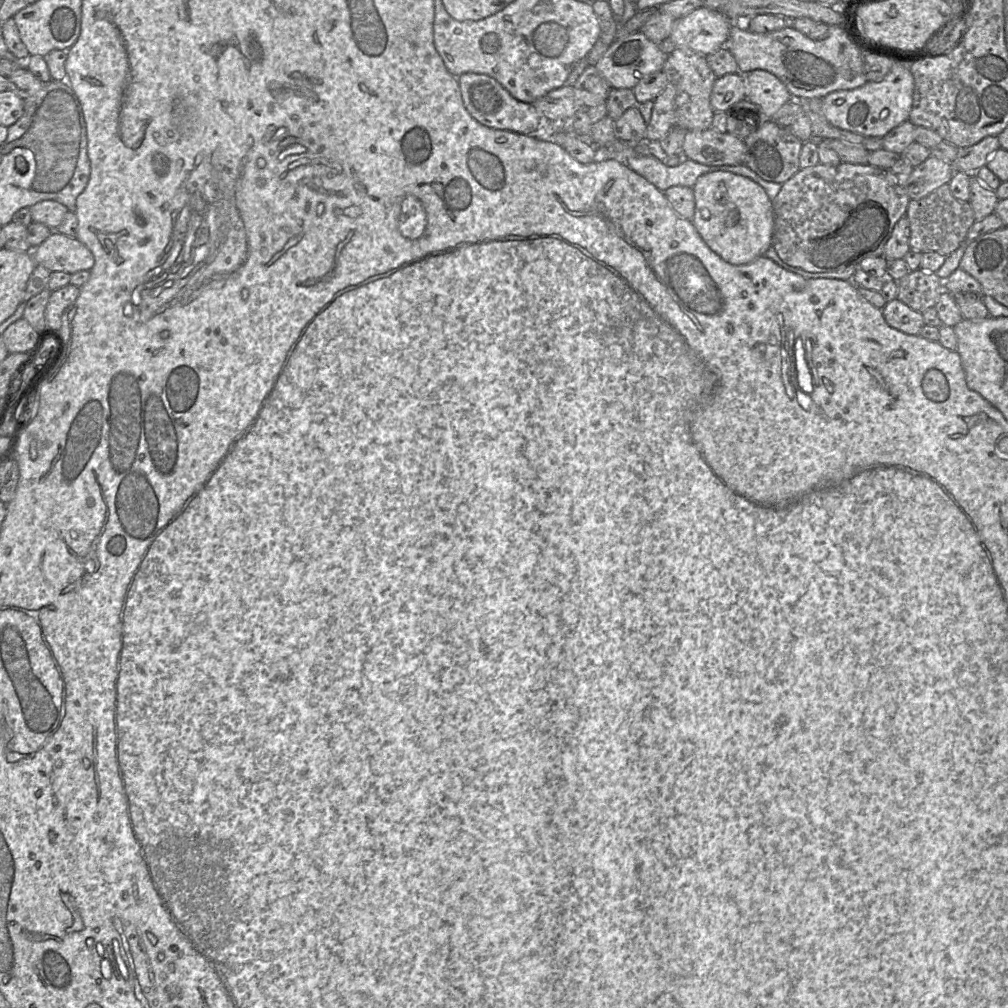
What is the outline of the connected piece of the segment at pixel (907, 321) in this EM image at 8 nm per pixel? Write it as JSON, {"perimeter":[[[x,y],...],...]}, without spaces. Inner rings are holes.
{"perimeter":[[[898,299],[887,302],[882,309],[882,314],[890,327],[905,334],[919,335],[924,326],[923,315]]]}

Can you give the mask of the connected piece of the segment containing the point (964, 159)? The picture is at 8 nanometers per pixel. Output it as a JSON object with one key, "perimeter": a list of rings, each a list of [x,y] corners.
{"perimeter":[[[988,136],[980,142],[964,148],[958,148],[957,158],[951,163],[954,171],[963,171],[970,177],[986,166],[989,157],[1000,148],[998,136]]]}

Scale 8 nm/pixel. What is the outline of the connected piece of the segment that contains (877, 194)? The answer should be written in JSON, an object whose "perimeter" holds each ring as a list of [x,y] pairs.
{"perimeter":[[[841,162],[836,166],[817,164],[812,167],[800,169],[793,177],[782,184],[782,188],[773,202],[774,233],[772,247],[781,260],[793,267],[813,273],[843,272],[850,267],[860,269],[860,263],[870,257],[881,257],[884,247],[889,240],[896,223],[906,215],[910,198],[903,186],[900,186],[889,169],[882,169],[869,164],[852,164]]]}

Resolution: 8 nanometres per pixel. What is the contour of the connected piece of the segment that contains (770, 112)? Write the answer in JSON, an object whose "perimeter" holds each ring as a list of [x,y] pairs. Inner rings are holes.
{"perimeter":[[[756,69],[745,78],[746,99],[757,105],[765,118],[770,119],[792,99],[787,87],[769,71]]]}

